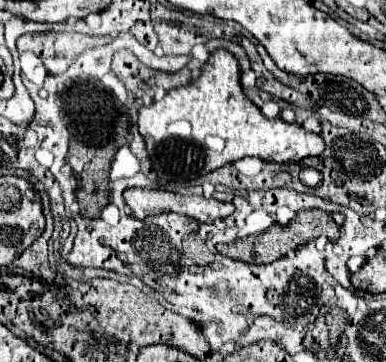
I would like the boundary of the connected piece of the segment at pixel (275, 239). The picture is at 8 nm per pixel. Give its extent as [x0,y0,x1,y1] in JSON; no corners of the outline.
[216,210,338,264]

